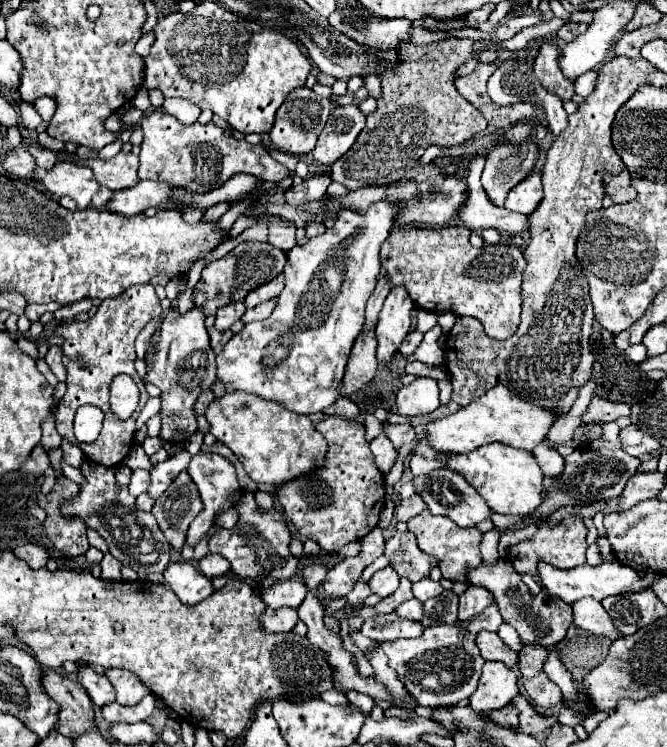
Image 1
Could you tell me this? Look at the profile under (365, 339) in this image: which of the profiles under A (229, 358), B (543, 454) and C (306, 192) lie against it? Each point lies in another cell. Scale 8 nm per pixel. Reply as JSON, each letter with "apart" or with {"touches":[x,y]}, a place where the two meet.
{"A":{"touches":[347,362]},"B":"apart","C":"apart"}

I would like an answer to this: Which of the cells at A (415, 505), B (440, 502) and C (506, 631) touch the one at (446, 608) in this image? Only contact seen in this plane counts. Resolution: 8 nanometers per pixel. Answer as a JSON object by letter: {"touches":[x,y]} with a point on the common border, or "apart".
{"A":"apart","B":"apart","C":"apart"}

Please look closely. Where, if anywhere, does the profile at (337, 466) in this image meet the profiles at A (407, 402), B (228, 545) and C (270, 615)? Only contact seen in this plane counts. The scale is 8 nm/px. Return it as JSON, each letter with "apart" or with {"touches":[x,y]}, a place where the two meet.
{"A":"apart","B":{"touches":[282,513]},"C":"apart"}

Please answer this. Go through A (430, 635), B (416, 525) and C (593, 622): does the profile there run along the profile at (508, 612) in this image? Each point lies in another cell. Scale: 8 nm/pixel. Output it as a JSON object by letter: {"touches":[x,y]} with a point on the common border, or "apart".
{"A":{"touches":[499,611]},"B":{"touches":[470,570]},"C":{"touches":[571,614]}}

